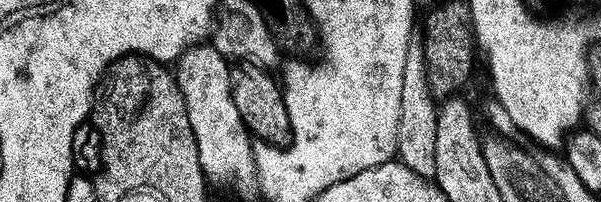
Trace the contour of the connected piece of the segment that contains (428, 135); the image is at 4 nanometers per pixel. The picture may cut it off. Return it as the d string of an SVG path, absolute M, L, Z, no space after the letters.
M409 38L406 64L402 79L401 114L398 123L397 158L420 177L433 178L436 173L435 140L437 138L438 103L429 87L424 42L421 38Z

